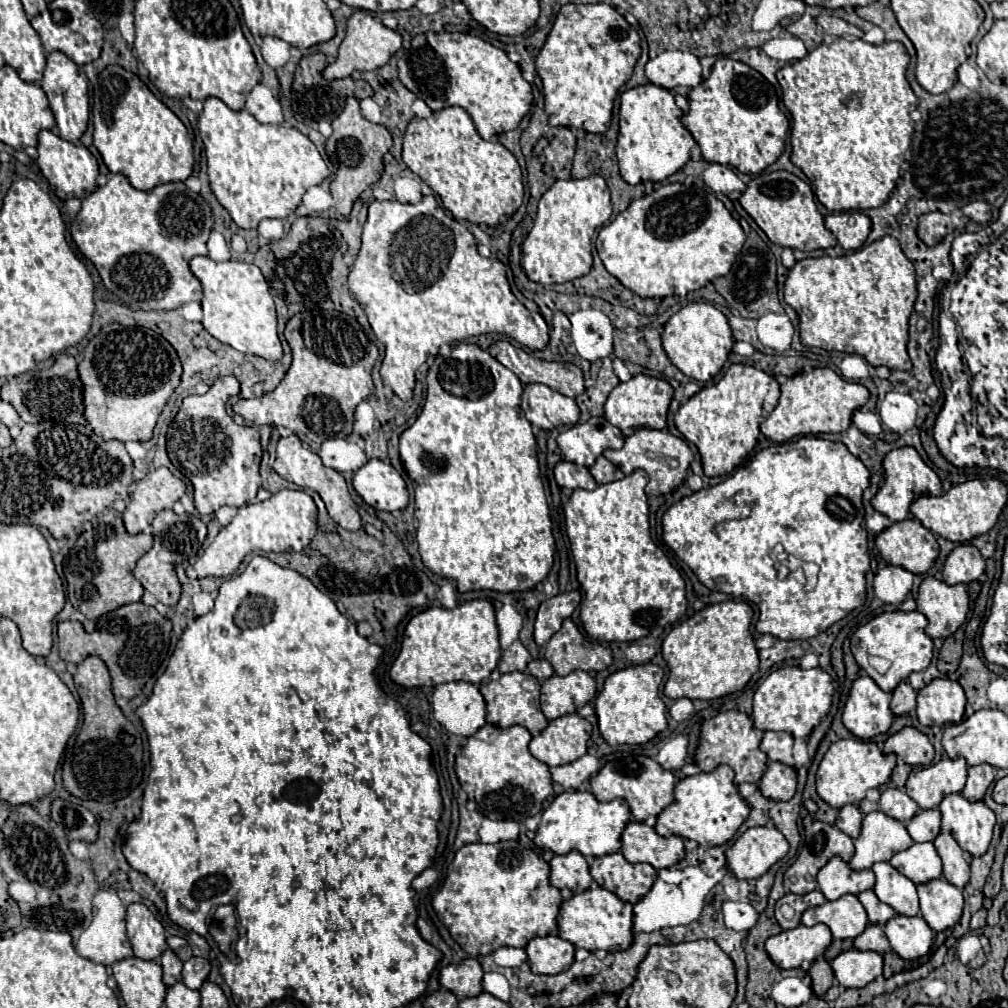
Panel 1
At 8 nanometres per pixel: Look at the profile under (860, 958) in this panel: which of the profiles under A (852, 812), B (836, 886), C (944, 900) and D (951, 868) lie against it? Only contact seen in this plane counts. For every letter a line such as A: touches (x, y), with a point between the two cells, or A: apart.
A: apart
B: apart
C: apart
D: apart

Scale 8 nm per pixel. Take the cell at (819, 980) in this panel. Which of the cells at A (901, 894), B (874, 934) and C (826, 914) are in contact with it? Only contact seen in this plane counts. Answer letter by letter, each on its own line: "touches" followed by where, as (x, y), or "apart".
A: apart
B: apart
C: apart

